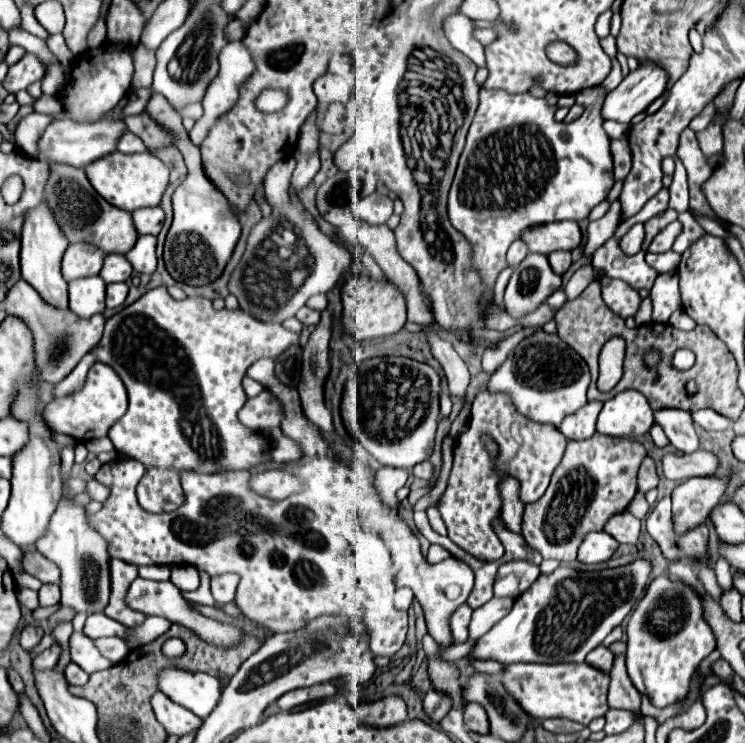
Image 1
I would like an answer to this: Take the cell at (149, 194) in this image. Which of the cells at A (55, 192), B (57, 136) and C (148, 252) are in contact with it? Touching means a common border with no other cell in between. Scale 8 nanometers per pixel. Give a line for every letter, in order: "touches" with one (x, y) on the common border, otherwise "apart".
A: touches (101, 195)
B: touches (97, 158)
C: apart

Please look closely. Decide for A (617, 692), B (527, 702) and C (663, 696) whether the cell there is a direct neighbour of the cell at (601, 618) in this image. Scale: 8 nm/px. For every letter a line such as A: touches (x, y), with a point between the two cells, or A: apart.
A: apart
B: touches (544, 663)
C: touches (641, 598)

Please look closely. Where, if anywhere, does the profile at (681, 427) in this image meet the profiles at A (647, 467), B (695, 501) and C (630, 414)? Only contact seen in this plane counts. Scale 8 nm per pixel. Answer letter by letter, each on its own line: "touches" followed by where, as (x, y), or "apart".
A: apart
B: apart
C: touches (653, 416)

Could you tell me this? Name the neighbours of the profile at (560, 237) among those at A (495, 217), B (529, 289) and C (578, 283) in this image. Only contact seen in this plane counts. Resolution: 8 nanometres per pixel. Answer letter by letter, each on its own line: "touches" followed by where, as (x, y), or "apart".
A: touches (547, 224)
B: touches (538, 252)
C: apart

